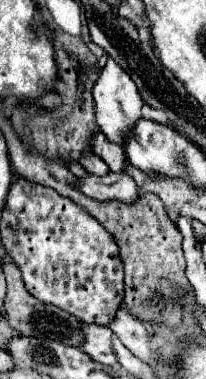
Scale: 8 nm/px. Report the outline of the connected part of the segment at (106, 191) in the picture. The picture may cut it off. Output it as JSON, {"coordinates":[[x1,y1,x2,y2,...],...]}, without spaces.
{"coordinates":[[109,172,107,176,85,176,81,180,77,180,81,192,85,192,87,196,95,198,95,200,119,200,119,202,137,202,139,196,139,188,135,184,135,180,125,174,125,172]]}

